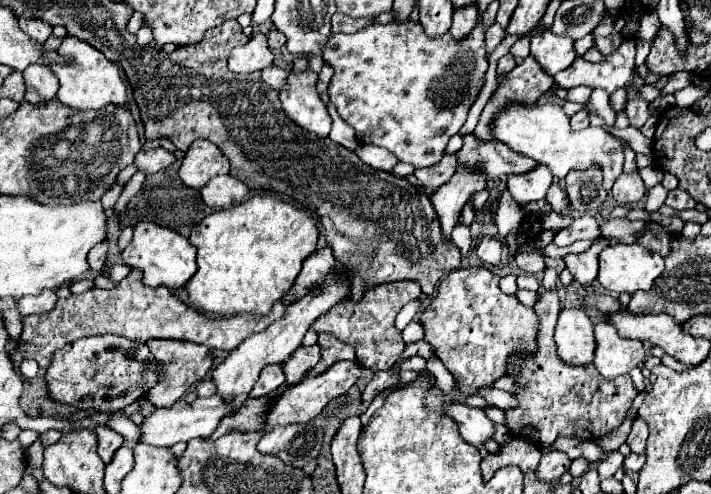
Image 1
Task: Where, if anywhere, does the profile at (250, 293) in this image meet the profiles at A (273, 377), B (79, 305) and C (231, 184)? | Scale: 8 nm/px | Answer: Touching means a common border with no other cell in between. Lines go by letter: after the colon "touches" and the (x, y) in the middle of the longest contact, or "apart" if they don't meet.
A: apart
B: touches (233, 315)
C: touches (234, 205)

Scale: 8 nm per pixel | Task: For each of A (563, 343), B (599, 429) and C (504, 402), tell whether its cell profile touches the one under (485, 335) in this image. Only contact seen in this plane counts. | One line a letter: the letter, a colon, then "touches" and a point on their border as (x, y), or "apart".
A: apart
B: touches (534, 342)
C: touches (483, 386)

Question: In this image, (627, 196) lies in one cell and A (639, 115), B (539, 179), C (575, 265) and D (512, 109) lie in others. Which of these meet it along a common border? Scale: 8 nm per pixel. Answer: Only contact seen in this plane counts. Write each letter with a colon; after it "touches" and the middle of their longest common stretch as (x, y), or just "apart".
A: apart
B: apart
C: apart
D: touches (615, 181)

